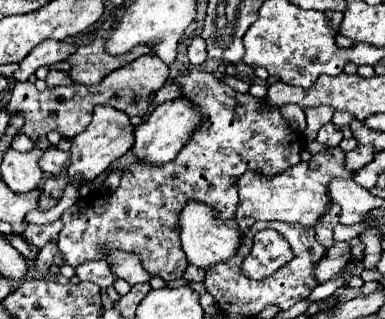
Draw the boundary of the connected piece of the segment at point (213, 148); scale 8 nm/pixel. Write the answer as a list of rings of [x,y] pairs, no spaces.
[[[202,69],[184,71],[176,77],[176,83],[182,85],[182,97],[194,99],[194,103],[200,105],[206,115],[204,125],[192,135],[174,161],[162,167],[132,163],[120,177],[116,191],[90,193],[64,211],[64,229],[60,231],[58,247],[68,265],[78,267],[86,261],[98,261],[106,257],[108,249],[118,249],[140,255],[142,267],[166,283],[180,279],[188,261],[180,247],[178,215],[186,203],[200,201],[210,205],[220,221],[234,219],[238,207],[236,179],[240,175],[254,171],[274,177],[300,161],[306,139],[284,121],[278,107],[262,107],[262,99],[250,93],[236,93]]]

